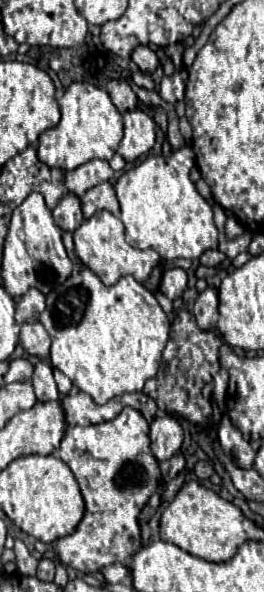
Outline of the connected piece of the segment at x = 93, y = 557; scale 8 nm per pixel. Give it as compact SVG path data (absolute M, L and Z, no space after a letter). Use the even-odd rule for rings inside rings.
M125 407L111 421L87 425L87 427L81 427L81 425L67 427L61 447L57 449L57 455L73 471L73 475L81 487L81 495L85 499L85 515L83 515L81 523L77 525L77 529L71 535L61 537L55 543L59 559L65 565L69 565L77 571L83 571L83 573L95 573L95 571L101 571L103 567L113 565L113 563L127 565L131 561L131 557L143 547L141 529L139 529L139 521L137 521L141 507L149 501L149 497L161 485L159 463L151 455L151 449L149 449L149 423L137 409Z

